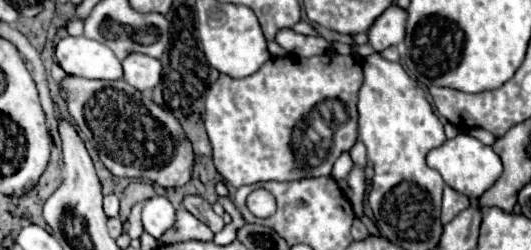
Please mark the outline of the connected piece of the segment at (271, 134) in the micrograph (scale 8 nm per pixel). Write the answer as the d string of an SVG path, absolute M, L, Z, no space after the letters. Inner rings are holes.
M323 54L323 58L271 58L255 74L247 78L231 78L221 74L215 84L209 86L205 94L204 125L211 146L213 162L227 184L239 188L243 184L257 184L267 180L289 182L313 176L329 176L335 160L341 152L349 152L357 142L357 92L363 84L361 62L353 56L341 58L333 54ZM299 134L309 136L309 156L295 150L295 138Z

